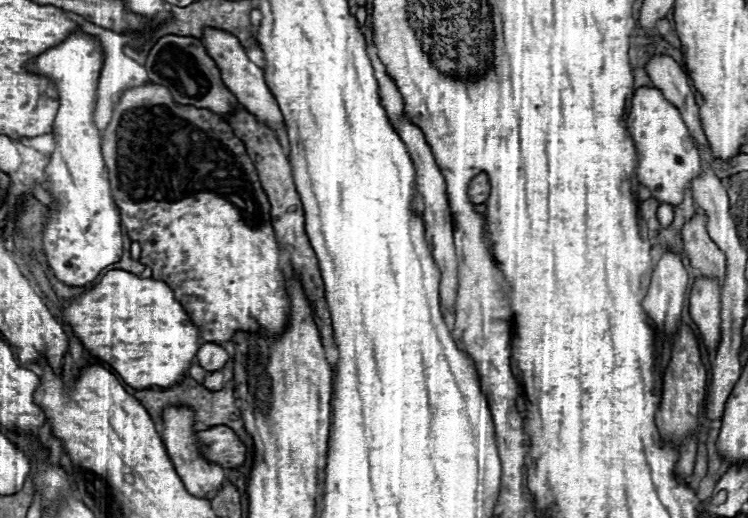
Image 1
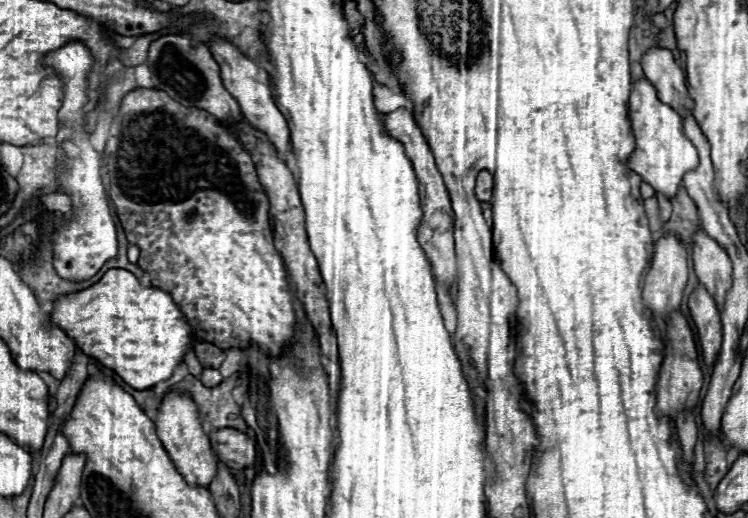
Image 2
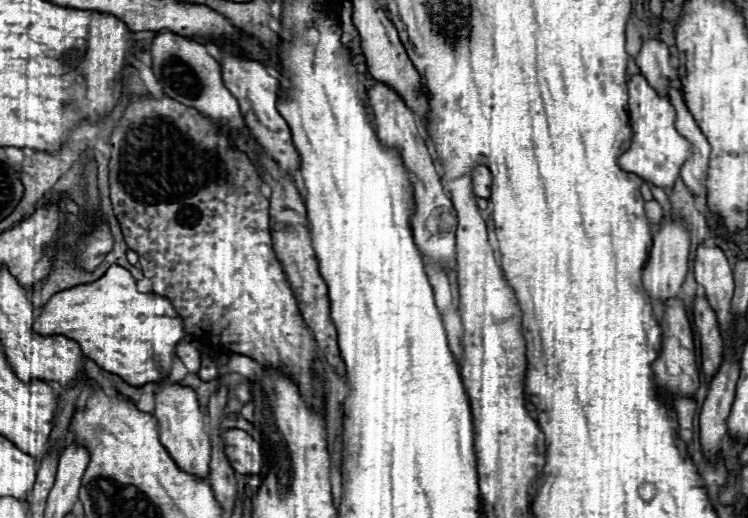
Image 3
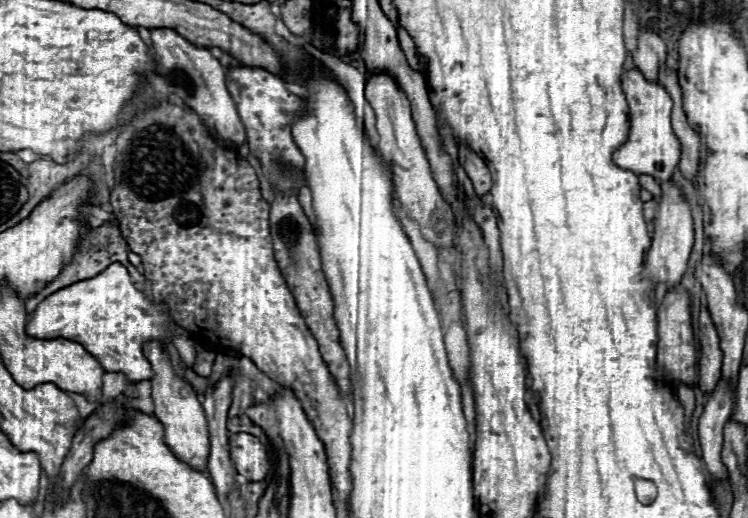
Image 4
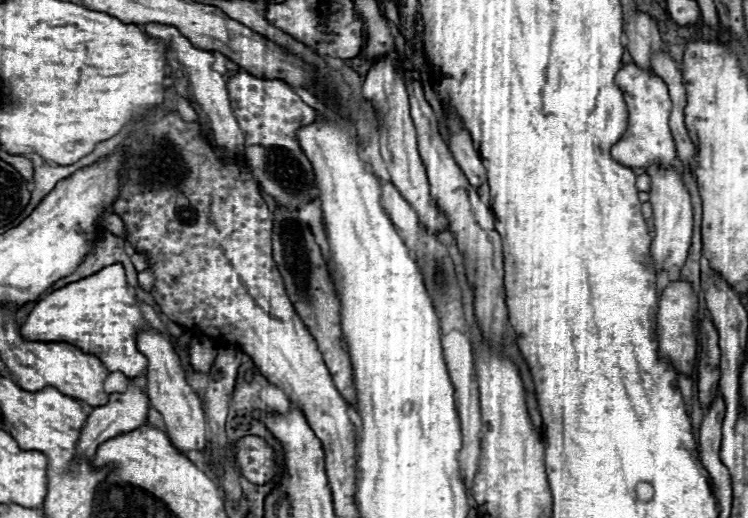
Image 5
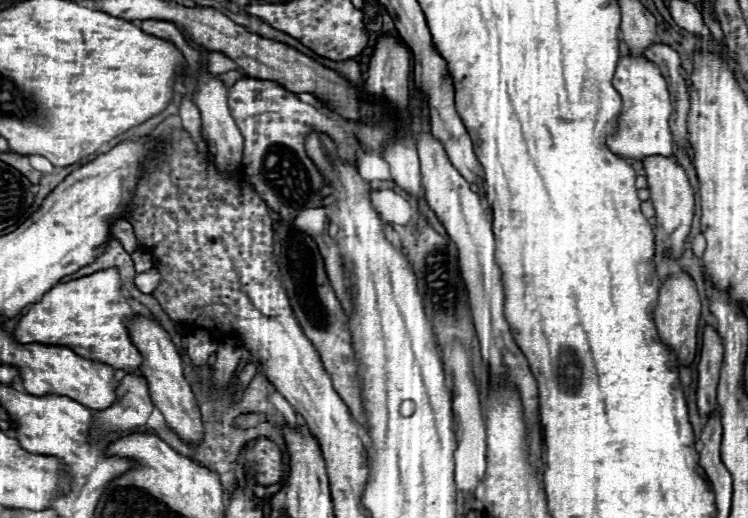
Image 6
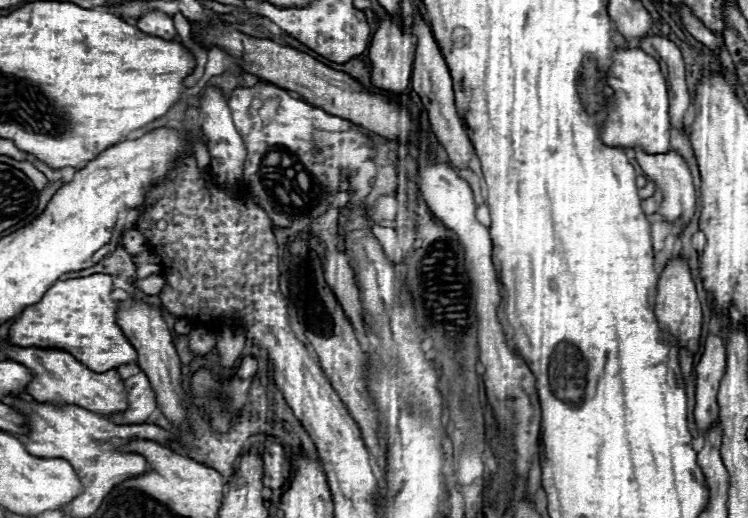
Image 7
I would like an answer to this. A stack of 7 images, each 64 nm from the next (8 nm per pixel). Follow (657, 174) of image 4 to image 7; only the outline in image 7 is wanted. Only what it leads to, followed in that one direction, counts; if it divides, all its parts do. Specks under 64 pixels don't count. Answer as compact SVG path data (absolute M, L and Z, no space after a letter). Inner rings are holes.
M640 48L616 50L612 56L610 78L606 84L614 90L612 108L602 124L602 140L614 148L640 148L648 154L666 154L670 148L668 92L660 66Z

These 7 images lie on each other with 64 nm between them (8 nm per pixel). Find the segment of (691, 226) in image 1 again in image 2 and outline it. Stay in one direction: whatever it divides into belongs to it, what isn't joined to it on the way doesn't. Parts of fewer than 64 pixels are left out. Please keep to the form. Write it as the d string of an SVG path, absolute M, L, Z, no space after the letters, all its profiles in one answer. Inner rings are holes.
M696 230L690 236L692 246L692 260L698 280L708 288L708 292L714 296L718 308L724 306L724 296L730 288L730 276L732 276L732 262L728 254L712 240L706 232Z

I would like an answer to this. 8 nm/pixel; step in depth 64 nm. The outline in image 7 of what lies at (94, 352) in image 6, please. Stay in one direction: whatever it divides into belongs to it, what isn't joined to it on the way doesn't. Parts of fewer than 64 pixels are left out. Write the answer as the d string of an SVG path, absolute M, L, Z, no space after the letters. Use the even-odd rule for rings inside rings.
M92 274L86 278L58 280L40 302L24 308L10 328L10 344L60 348L74 354L94 372L118 368L136 362L136 350L130 346L122 328L116 322L120 300L112 300L112 276Z

